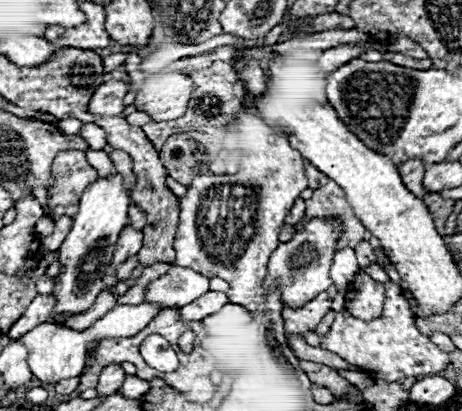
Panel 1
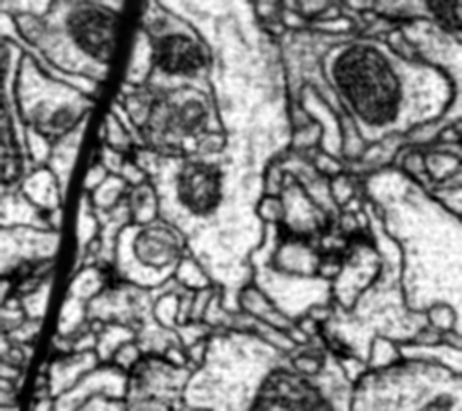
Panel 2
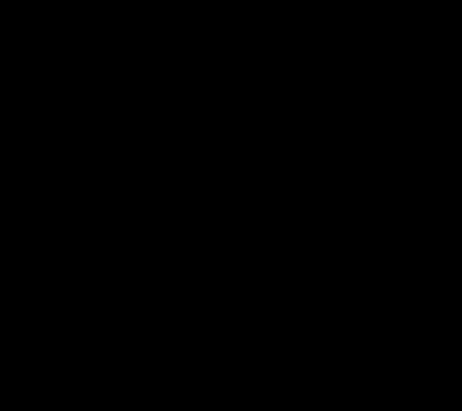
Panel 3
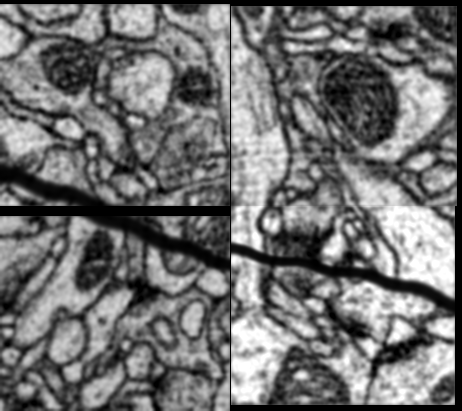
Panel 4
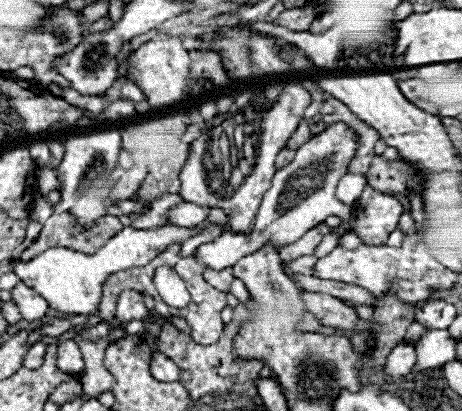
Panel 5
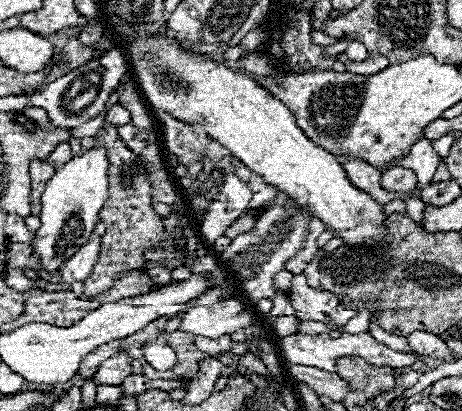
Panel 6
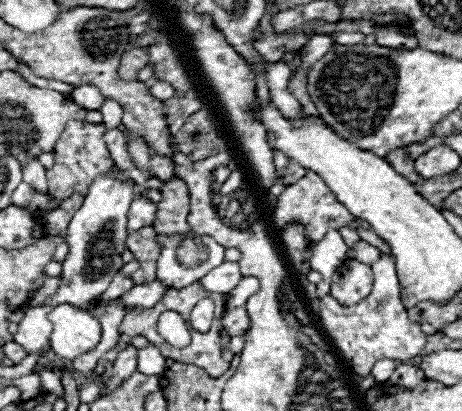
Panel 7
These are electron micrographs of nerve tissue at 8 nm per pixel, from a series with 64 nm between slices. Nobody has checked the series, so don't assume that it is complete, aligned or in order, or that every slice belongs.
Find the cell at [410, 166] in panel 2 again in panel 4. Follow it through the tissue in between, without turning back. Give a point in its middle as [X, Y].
[410, 179]

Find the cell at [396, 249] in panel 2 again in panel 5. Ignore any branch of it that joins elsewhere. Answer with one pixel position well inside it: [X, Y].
[414, 270]

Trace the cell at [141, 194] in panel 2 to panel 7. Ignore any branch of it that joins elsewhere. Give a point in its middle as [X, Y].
[174, 209]

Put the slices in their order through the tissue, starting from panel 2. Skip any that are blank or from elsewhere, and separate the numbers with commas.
2, 4, 7, 1, 5, 6

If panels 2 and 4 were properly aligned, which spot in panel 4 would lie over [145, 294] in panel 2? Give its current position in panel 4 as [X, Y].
[172, 306]

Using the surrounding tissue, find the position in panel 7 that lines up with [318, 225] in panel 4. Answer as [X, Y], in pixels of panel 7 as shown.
[309, 234]

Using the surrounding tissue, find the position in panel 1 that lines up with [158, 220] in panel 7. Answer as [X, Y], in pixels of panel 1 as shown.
[145, 247]

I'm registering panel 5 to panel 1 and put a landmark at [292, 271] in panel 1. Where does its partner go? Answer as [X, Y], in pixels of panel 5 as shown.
[289, 202]

